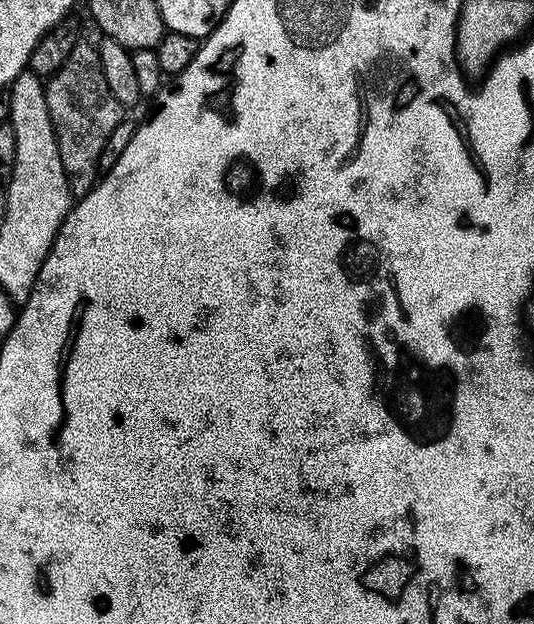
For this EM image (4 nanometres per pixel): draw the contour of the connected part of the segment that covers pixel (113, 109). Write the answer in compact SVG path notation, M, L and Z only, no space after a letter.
M77 42L70 50L70 58L53 76L47 77L44 93L46 106L56 131L62 166L66 170L68 190L73 197L87 196L98 183L99 158L110 134L125 119L125 109L114 98L103 70L101 49L92 44Z

